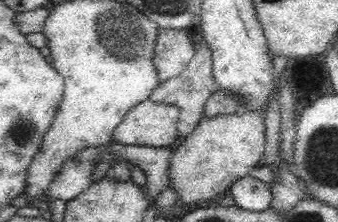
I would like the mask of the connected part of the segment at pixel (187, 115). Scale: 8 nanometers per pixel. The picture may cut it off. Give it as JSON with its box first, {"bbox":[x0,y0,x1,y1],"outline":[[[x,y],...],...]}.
{"bbox":[150,40,218,141],"outline":[[[201,40],[201,47],[195,52],[195,57],[189,61],[189,65],[185,68],[185,71],[179,74],[179,76],[160,83],[155,88],[155,91],[151,93],[150,99],[154,103],[166,103],[179,107],[181,118],[179,118],[177,131],[182,141],[184,137],[189,136],[190,132],[202,120],[206,100],[215,91],[218,91],[218,87],[212,74],[212,55],[207,44],[204,40]]]}

